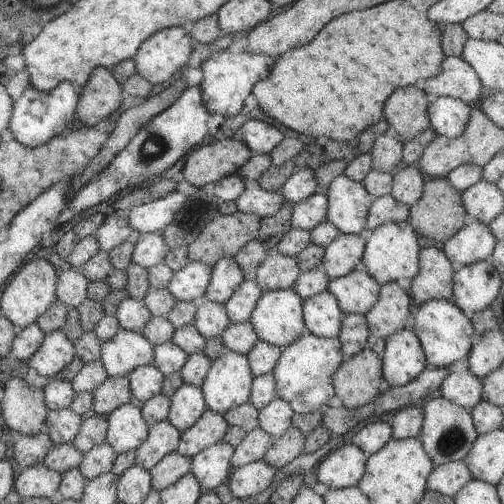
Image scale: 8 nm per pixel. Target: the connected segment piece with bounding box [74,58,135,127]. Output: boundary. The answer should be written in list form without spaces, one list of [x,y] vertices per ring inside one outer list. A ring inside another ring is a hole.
[[[132,58],[122,60],[110,69],[93,68],[87,82],[78,88],[74,117],[87,127],[106,119],[119,108],[123,96],[120,84],[133,73],[135,69]]]

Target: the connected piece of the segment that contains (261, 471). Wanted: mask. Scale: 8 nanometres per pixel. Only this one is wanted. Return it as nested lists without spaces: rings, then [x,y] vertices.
[[[257,460],[231,469],[225,485],[233,499],[255,496],[273,482],[275,474],[277,469],[265,464],[263,460]]]

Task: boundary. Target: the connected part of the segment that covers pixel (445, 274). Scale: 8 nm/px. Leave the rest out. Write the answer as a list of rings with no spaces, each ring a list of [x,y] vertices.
[[[435,247],[420,248],[417,252],[418,270],[407,290],[412,306],[428,300],[450,300],[454,270],[444,252]]]

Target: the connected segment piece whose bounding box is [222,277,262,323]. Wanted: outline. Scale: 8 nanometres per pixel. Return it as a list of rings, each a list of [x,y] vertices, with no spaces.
[[[254,278],[243,279],[235,292],[222,304],[230,322],[247,321],[261,295],[261,289],[255,284]]]

